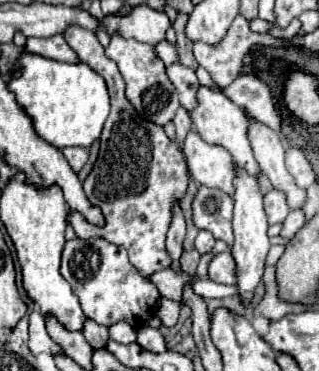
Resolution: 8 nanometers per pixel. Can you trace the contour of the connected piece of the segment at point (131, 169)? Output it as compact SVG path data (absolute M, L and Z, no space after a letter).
M71 25L63 31L63 37L83 63L105 79L111 97L111 113L103 127L99 157L83 183L87 199L103 209L105 227L93 227L79 213L71 213L71 225L81 239L103 237L109 243L125 247L133 267L145 277L153 275L171 265L171 257L165 249L165 233L171 223L173 201L181 199L187 191L189 171L183 153L179 145L165 135L163 127L153 125L135 113L133 105L125 97L125 83L117 65L105 57L105 49L93 31Z

